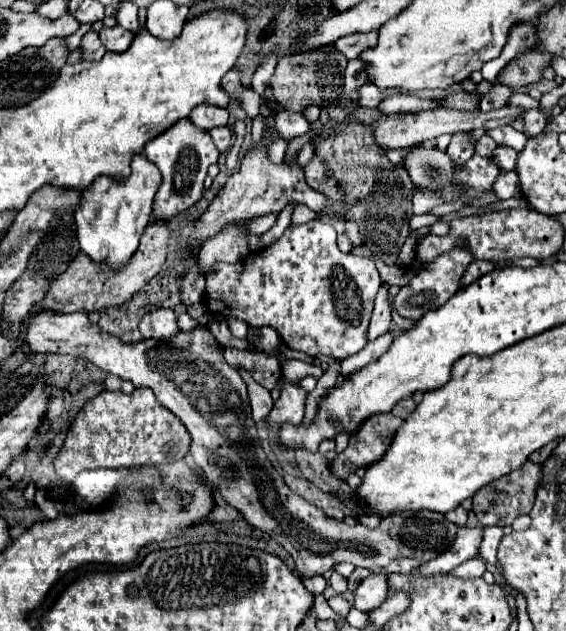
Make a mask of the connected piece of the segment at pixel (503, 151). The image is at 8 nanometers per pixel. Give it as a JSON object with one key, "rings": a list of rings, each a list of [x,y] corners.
{"rings":[[[498,145],[494,149],[494,155],[492,155],[494,163],[498,163],[498,167],[502,171],[512,171],[514,163],[516,163],[516,157],[518,157],[518,151],[512,149],[512,147],[508,147],[508,145]]]}

